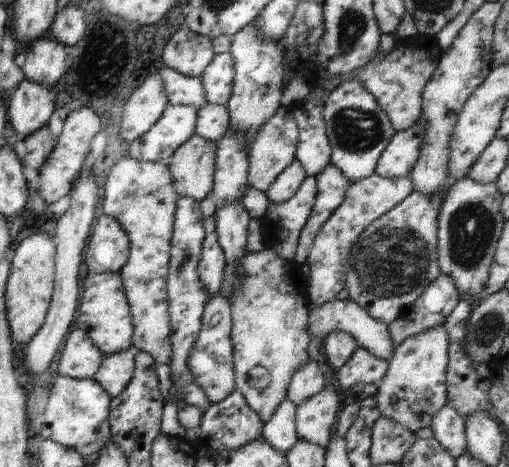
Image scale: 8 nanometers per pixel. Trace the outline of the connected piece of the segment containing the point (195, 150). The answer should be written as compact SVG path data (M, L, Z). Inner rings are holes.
M191 136L168 159L167 166L173 191L201 203L212 197L216 144Z

